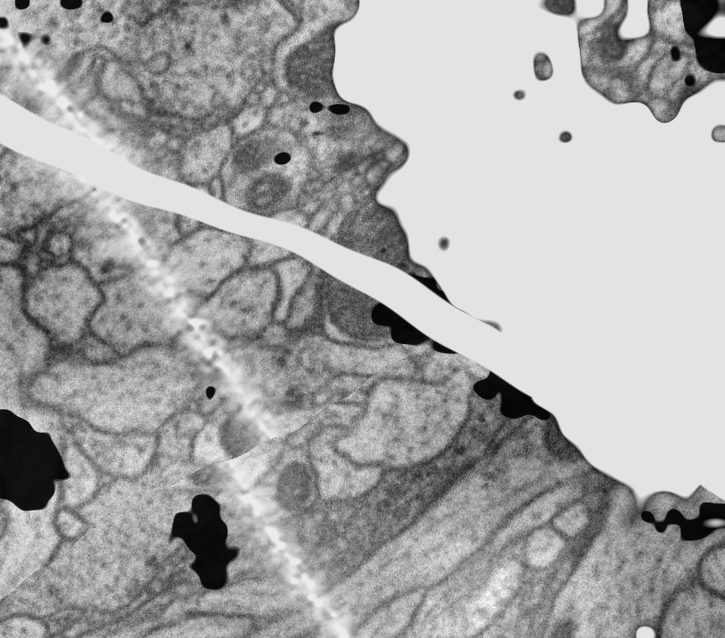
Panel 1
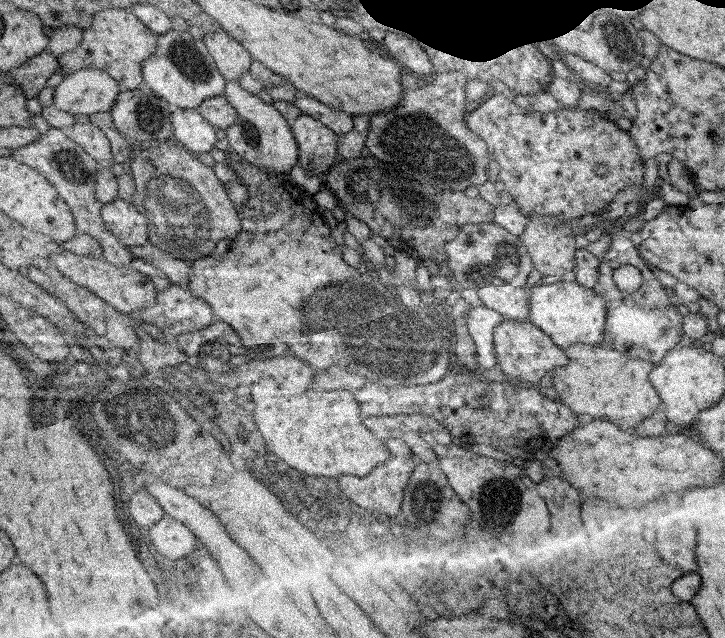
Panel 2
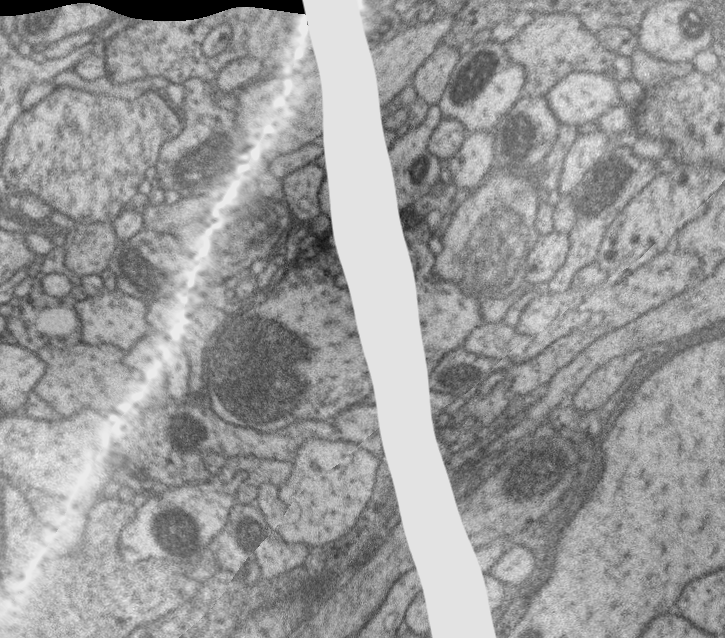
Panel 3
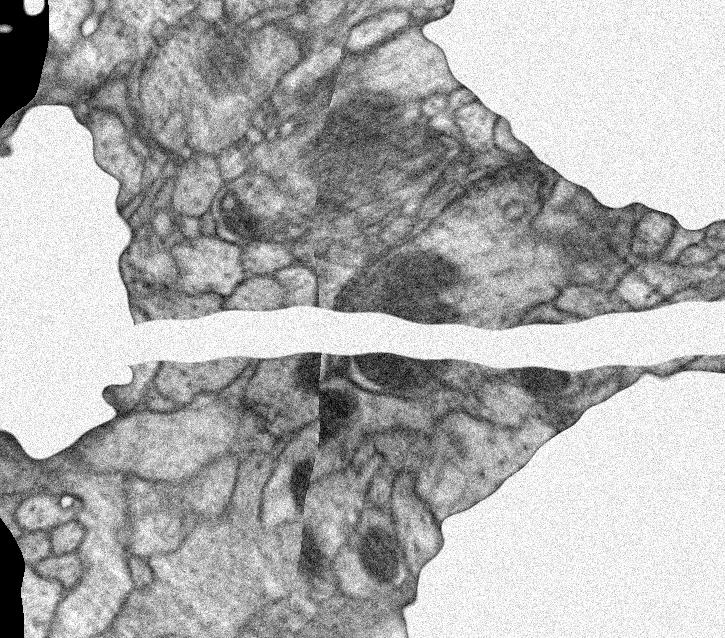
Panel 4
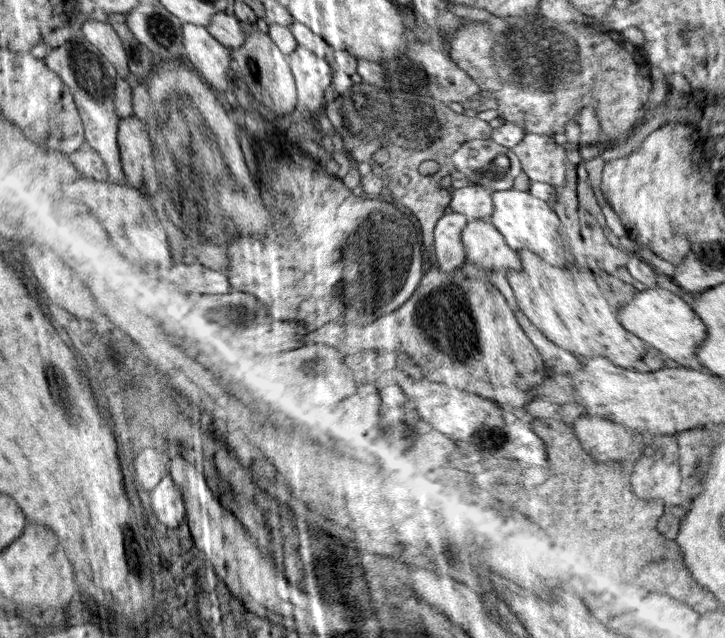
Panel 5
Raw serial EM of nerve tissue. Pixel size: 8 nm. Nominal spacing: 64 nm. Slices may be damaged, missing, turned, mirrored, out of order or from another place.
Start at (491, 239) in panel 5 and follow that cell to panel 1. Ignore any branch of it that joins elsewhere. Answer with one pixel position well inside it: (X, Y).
(244, 303)

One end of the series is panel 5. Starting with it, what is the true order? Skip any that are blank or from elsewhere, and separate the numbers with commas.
5, 4, 3, 2, 1

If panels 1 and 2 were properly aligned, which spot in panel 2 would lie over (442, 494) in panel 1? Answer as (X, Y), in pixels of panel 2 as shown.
(274, 494)

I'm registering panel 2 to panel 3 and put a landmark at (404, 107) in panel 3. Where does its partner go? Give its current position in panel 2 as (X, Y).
(263, 80)

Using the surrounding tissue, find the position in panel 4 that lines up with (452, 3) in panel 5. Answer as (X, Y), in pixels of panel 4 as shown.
(299, 3)

